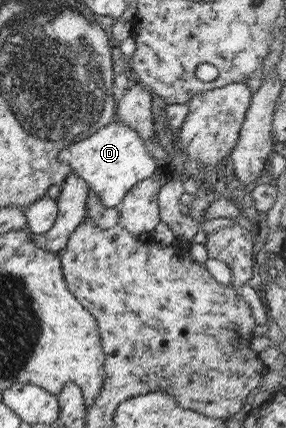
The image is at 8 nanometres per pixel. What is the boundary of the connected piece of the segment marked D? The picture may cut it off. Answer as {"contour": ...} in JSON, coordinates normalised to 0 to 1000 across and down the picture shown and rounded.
{"contour":[[[392,280],[332,311],[227,341],[199,367],[241,383],[248,402],[304,430],[311,453],[336,451],[371,486],[413,479],[483,423],[566,402],[566,390],[524,364],[486,313],[420,280]]]}

